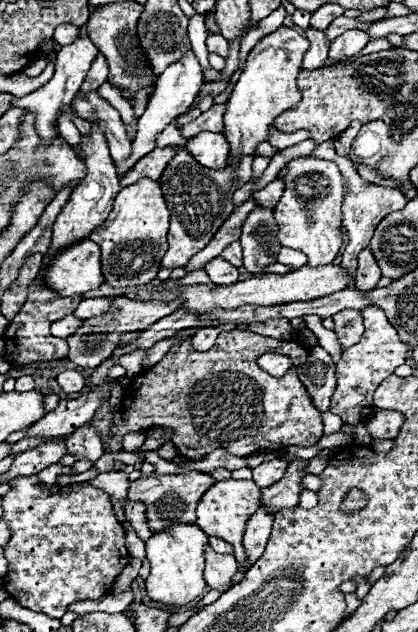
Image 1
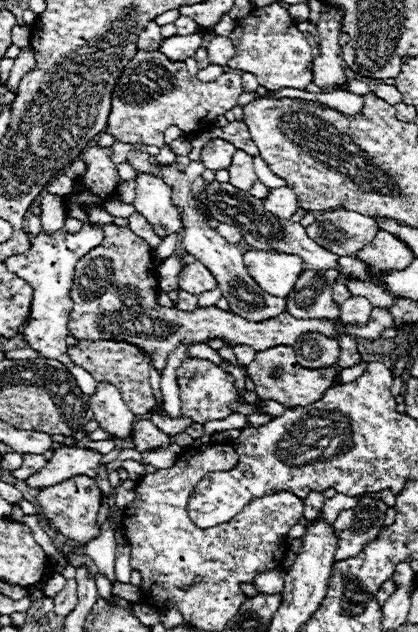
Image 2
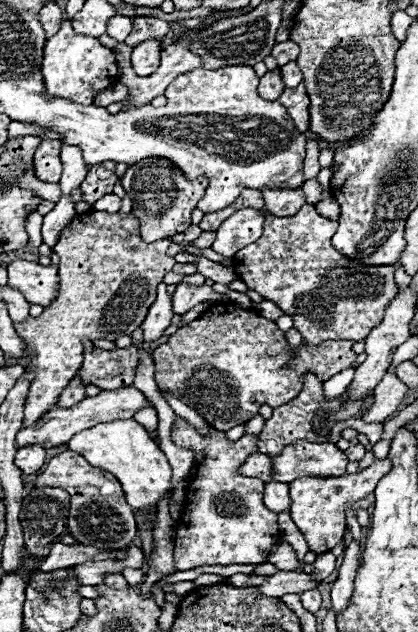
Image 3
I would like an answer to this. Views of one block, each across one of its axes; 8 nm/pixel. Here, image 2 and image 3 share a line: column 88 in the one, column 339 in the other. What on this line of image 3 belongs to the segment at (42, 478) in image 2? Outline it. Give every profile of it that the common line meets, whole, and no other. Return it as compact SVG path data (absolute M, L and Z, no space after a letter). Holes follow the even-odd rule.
M294 442L282 454L272 456L272 480L292 482L300 476L342 476L346 472L346 454L332 442Z

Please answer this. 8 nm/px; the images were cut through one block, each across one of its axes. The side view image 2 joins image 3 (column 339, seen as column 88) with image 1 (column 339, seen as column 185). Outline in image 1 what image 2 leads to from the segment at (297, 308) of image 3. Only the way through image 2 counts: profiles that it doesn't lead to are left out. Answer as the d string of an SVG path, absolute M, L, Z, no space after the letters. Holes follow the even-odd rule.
M346 308L338 314L334 314L332 320L334 320L334 332L336 332L342 348L348 348L348 346L354 346L356 342L360 342L362 334L364 334L360 310Z

